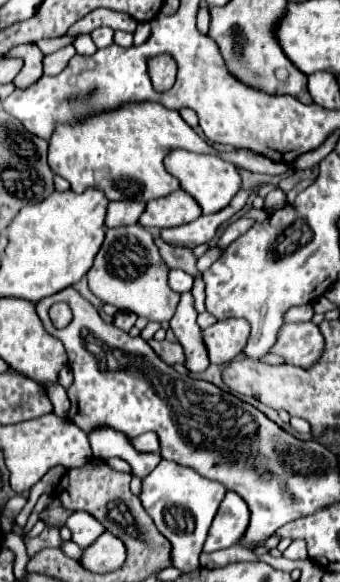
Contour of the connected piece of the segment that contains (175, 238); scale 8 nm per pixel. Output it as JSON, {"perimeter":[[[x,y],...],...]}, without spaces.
{"perimeter":[[[241,189],[229,207],[225,207],[223,211],[217,211],[213,215],[201,215],[199,219],[187,223],[187,225],[181,225],[181,227],[171,227],[171,229],[163,229],[161,231],[161,237],[163,241],[167,241],[169,245],[173,247],[197,247],[201,243],[207,243],[215,237],[215,229],[227,221],[231,215],[235,215],[239,209],[243,209],[247,197],[251,195],[251,190]]]}

